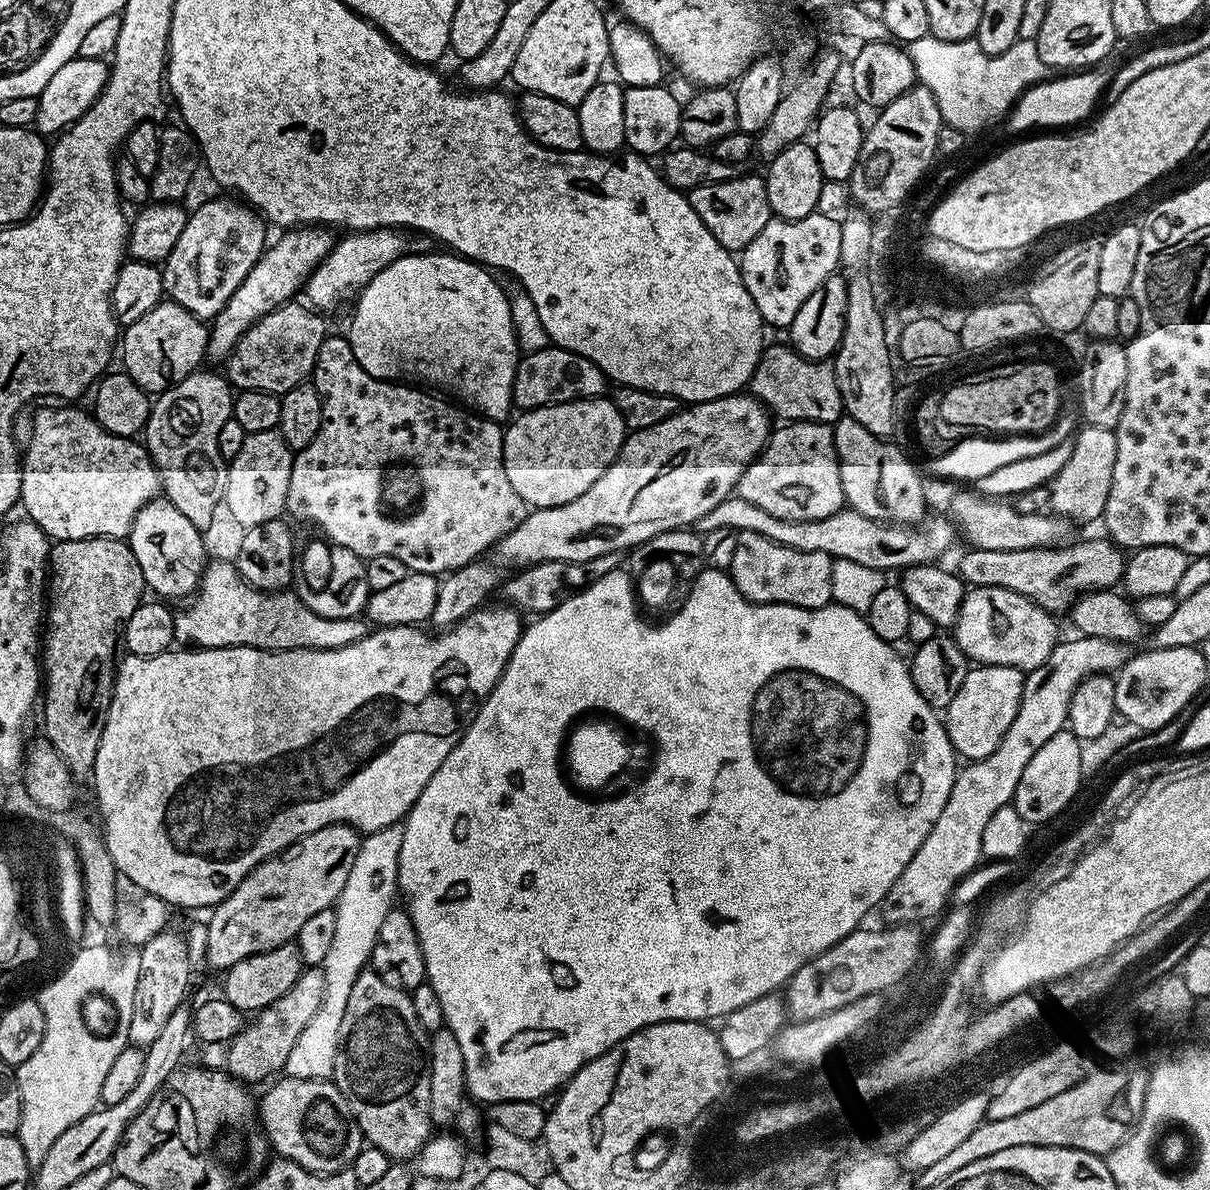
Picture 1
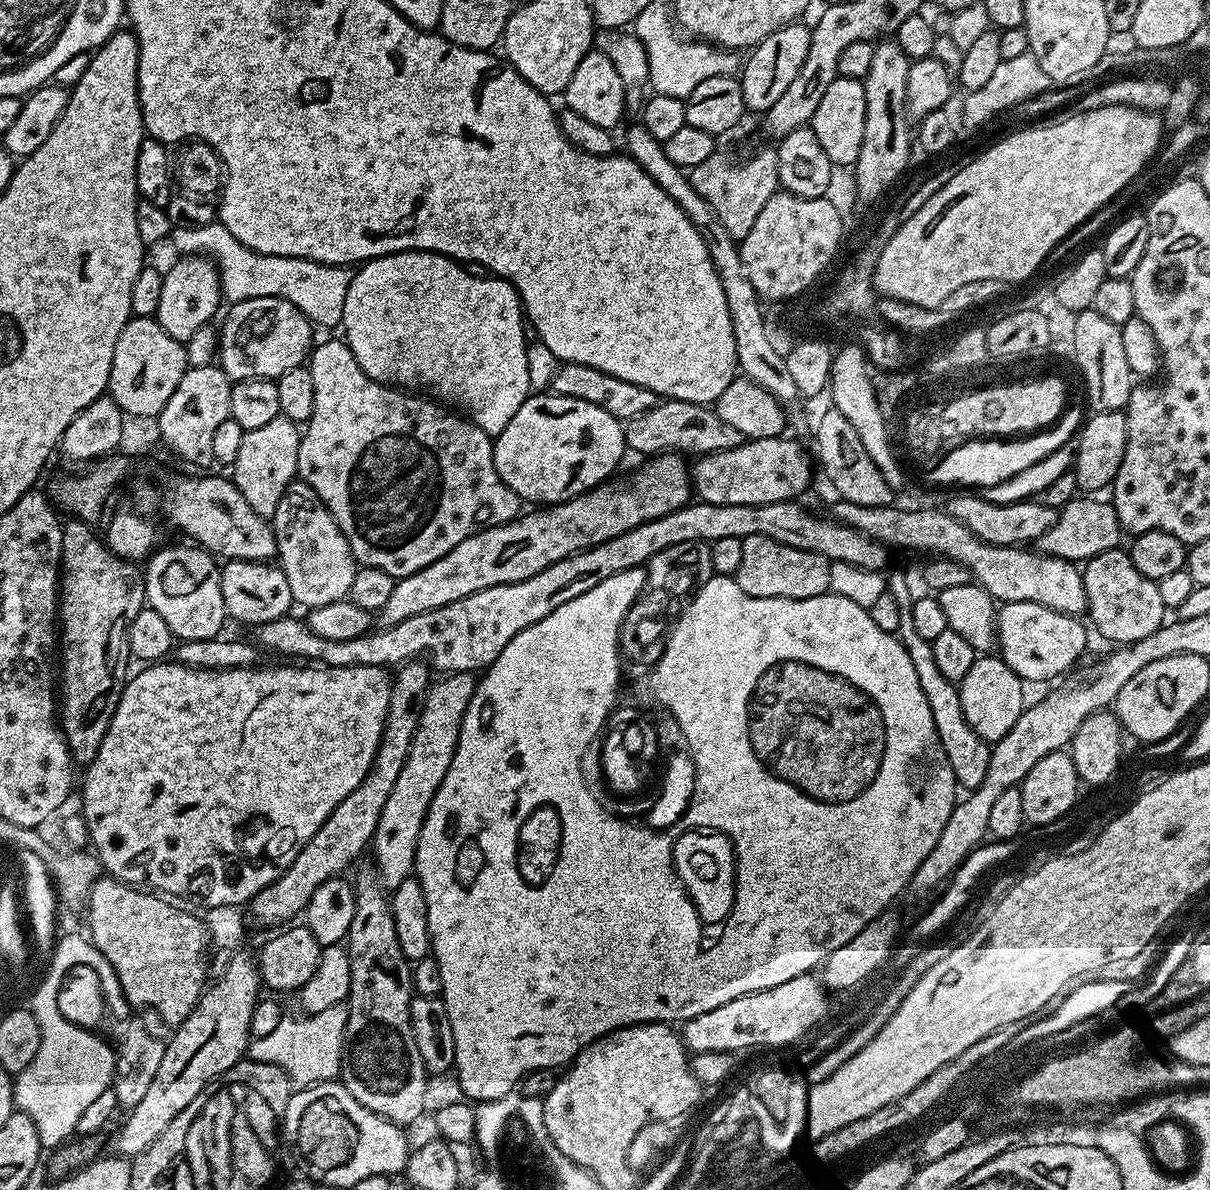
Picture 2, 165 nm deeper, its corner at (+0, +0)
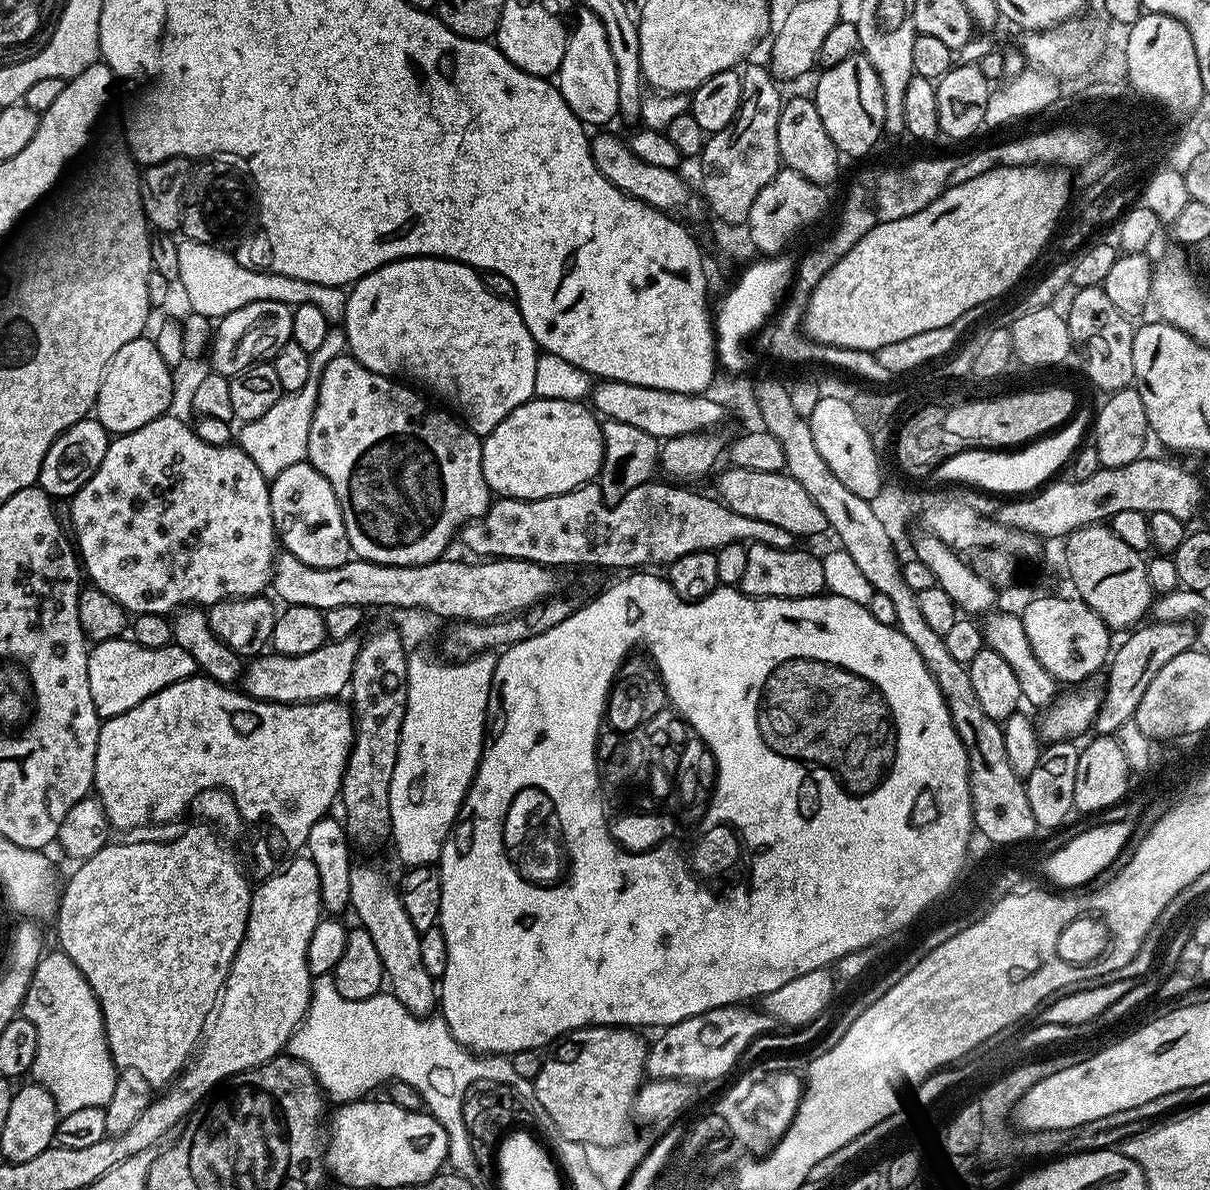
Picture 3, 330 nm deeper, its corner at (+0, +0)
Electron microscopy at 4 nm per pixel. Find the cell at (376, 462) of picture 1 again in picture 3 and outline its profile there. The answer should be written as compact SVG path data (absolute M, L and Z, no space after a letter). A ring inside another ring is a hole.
M351 354L334 358L318 373L318 379L320 385L318 386L316 409L310 422L306 460L307 463L314 466L314 470L318 470L318 474L322 474L322 478L326 478L326 482L330 482L330 486L334 486L334 494L338 498L338 506L342 510L342 522L346 522L346 538L351 555L386 566L418 566L441 559L447 553L444 551L447 550L448 543L457 539L460 529L470 521L478 519L494 499L494 493L488 487L482 470L481 437L477 436L475 432L471 432L468 425L457 419L451 411L448 411L449 413L439 412L438 409L431 408L423 400L425 397L415 387L404 382L397 382L391 376L379 376L376 372L371 372L366 366L359 364L355 356Z

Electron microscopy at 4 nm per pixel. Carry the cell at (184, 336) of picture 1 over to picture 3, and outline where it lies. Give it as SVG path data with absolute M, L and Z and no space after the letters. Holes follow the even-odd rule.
M143 335L126 342L104 371L94 409L95 419L102 422L109 434L133 432L146 426L146 422L154 422L154 418L165 415L171 409L168 407L172 404L172 376L173 369L162 362L155 339Z

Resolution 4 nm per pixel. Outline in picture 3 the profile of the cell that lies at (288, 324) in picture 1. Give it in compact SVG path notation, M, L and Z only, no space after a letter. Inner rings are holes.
M270 298L250 302L250 306L242 306L242 310L234 310L230 314L221 316L214 328L214 335L210 345L210 357L217 373L226 377L234 377L242 370L246 370L252 364L271 362L286 346L286 342L292 339L292 308L282 302L274 302Z

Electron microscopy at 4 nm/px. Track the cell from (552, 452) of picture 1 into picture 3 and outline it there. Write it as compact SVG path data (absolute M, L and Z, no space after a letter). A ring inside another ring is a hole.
M530 399L482 440L482 470L488 487L497 497L510 500L550 498L580 488L599 477L603 457L601 421L579 400Z

